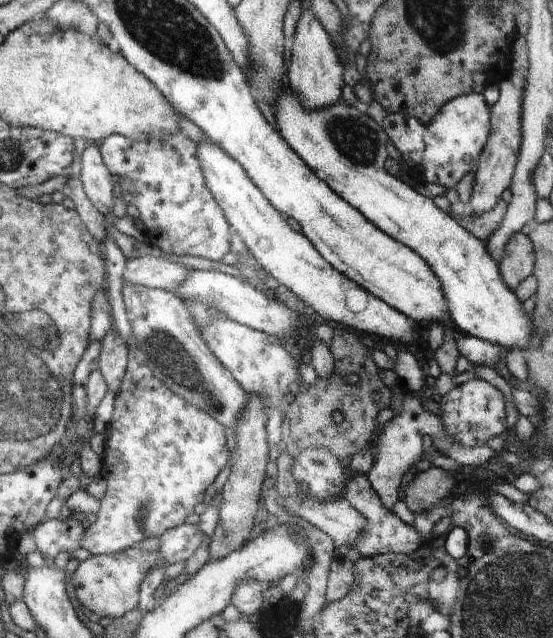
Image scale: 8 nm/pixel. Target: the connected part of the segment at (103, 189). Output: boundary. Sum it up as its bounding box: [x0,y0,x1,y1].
[81,145,114,215]

